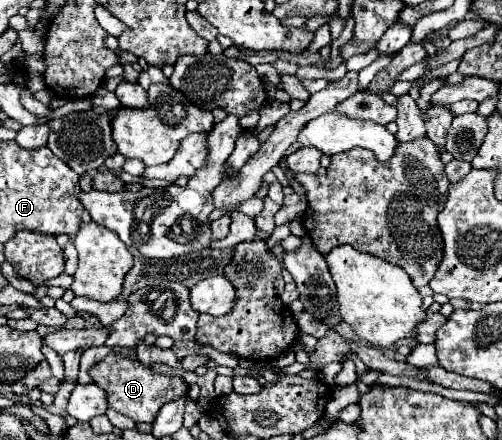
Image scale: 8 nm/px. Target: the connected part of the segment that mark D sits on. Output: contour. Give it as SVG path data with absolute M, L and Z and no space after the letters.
M110 353L106 355L98 365L94 365L90 369L90 375L94 379L94 383L104 389L106 393L106 401L108 407L116 409L118 413L144 423L152 423L156 419L156 413L160 411L160 407L172 399L182 397L188 391L188 385L182 377L174 377L174 375L162 375L156 373L152 367L142 365L138 359L130 359L118 353Z

